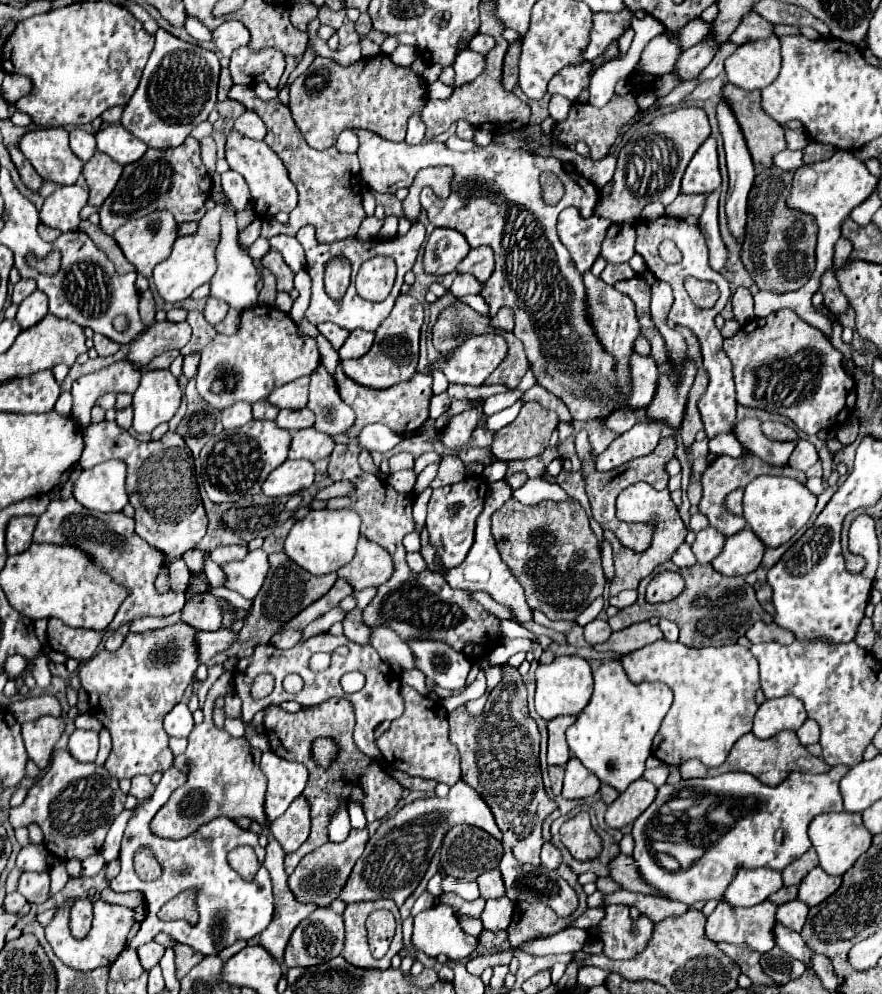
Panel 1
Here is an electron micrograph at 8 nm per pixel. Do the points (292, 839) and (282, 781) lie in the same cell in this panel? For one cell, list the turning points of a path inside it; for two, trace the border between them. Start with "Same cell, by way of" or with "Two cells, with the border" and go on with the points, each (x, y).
Two cells, with the border (268, 829), (273, 820), (282, 816), (291, 805), (291, 802), (303, 793)

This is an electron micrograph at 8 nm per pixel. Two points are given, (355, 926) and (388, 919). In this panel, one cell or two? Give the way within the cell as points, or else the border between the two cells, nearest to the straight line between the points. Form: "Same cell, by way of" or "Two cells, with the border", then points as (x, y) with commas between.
Two cells, with the border (366, 921), (366, 929), (368, 932), (368, 948), (370, 952)

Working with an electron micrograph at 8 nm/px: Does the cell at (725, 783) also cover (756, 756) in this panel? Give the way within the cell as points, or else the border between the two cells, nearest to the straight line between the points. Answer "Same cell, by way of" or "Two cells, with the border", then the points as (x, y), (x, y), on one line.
Two cells, with the border (682, 779), (706, 778), (732, 771), (741, 771), (752, 774), (763, 784), (777, 786), (791, 772), (823, 773), (829, 771), (830, 767)

